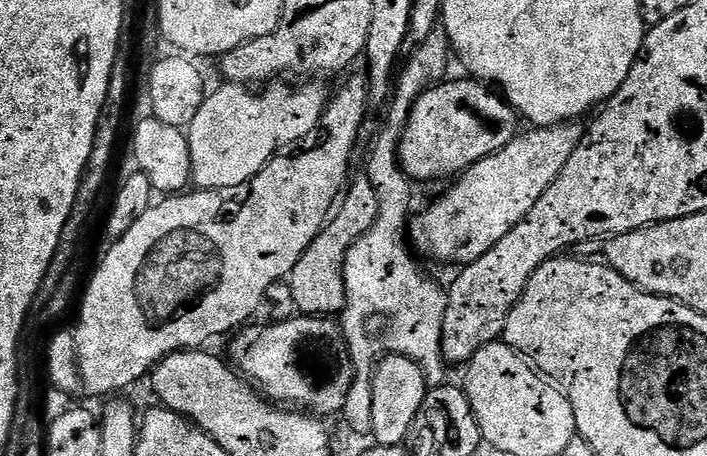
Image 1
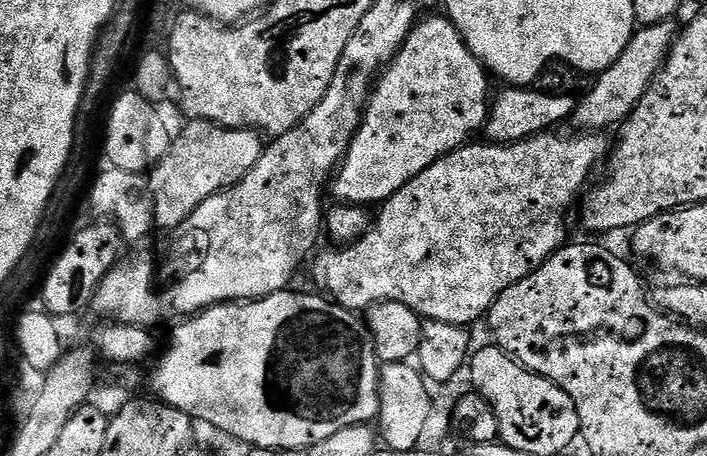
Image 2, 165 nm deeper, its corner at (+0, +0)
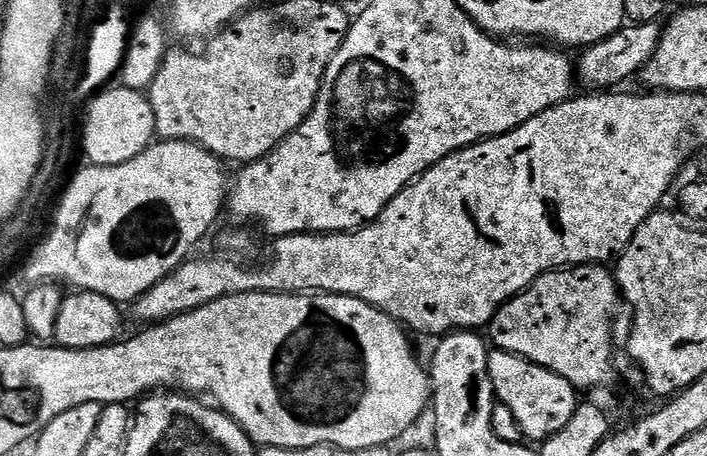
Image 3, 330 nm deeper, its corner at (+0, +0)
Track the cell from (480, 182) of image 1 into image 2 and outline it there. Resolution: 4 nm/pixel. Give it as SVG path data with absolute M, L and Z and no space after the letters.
M675 19L663 20L661 24L650 24L633 32L632 41L618 54L618 62L614 62L606 71L595 77L596 85L583 97L577 99L576 111L572 113L571 123L576 123L577 129L588 134L600 134L604 128L615 129L624 123L628 116L642 100L642 94L652 85L652 79L660 72L668 56L668 50L676 41L678 24Z

